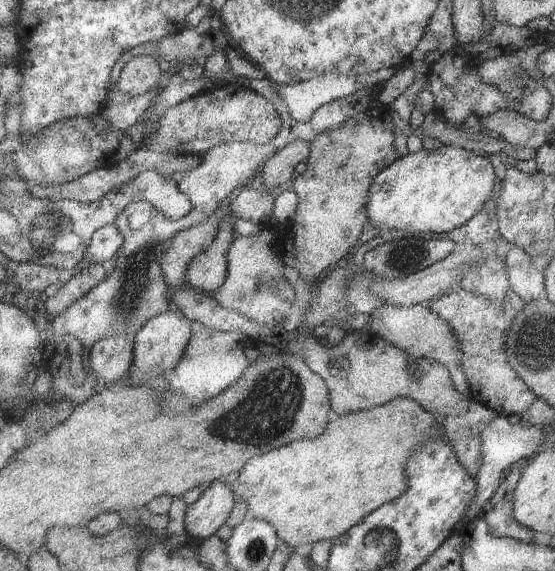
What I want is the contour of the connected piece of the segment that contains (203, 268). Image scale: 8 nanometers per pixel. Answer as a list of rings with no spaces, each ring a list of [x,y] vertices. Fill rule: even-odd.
[[[226,219],[210,249],[194,259],[188,271],[190,286],[212,295],[216,295],[224,287],[230,275],[228,254],[237,238],[234,224]]]

